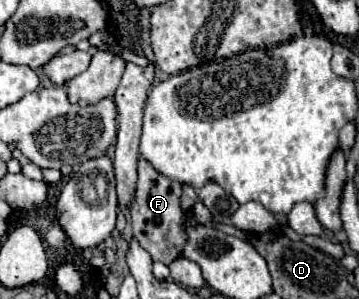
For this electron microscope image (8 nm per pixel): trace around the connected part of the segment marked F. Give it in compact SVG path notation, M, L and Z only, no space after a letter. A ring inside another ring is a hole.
M139 159L139 181L131 207L131 225L133 237L153 257L153 261L169 265L171 261L181 257L181 245L185 245L183 217L185 213L181 211L181 183L169 181L165 175L157 173L145 159Z

